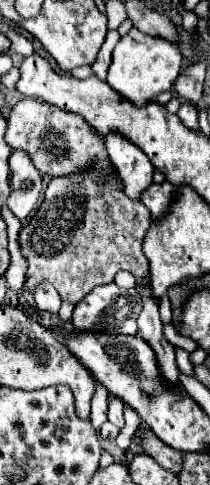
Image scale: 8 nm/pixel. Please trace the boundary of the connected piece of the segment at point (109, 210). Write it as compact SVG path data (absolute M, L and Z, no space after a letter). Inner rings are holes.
M72 173L72 177L52 177L48 183L44 201L38 213L30 219L30 223L20 231L20 247L28 257L28 287L34 287L42 281L50 281L60 297L70 303L82 301L94 287L112 283L114 275L124 269L136 277L136 287L142 287L148 279L148 261L142 253L142 239L150 227L150 213L140 201L132 201L124 193L124 185L120 185L120 177L112 177L112 181L102 181L96 177L84 177L84 173Z

